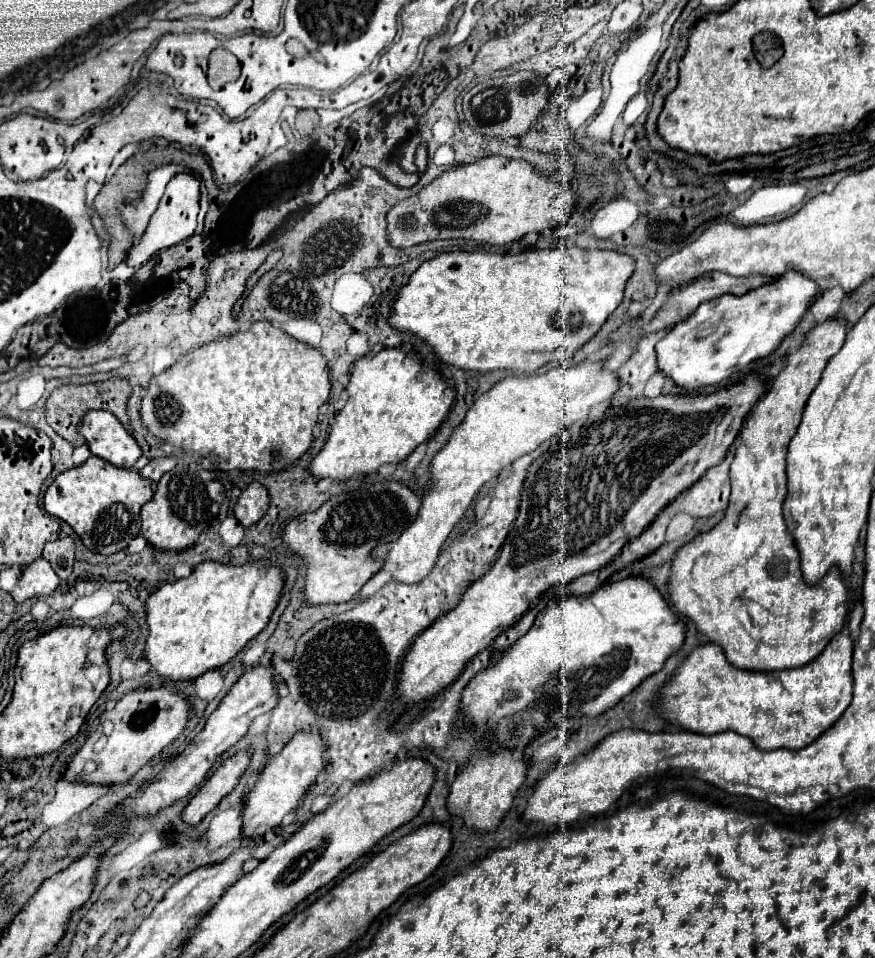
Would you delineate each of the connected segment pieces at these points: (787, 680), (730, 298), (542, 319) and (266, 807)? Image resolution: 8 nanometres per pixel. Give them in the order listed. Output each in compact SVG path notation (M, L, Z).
M844 628L816 660L802 668L752 672L732 666L718 644L694 648L652 702L672 726L700 734L732 730L754 742L758 750L800 750L828 730L852 700L852 638Z
M790 270L780 276L778 282L754 288L744 296L722 294L722 298L714 298L712 302L702 302L694 314L678 322L656 344L658 368L672 378L676 386L686 390L714 386L732 372L772 354L782 338L800 322L818 290L810 278Z
M556 246L550 250L526 250L520 254L492 254L486 250L474 250L474 252L450 252L450 254L440 254L430 260L426 260L412 276L410 282L400 290L398 298L392 302L392 316L390 324L396 330L408 330L412 334L418 334L424 338L432 348L434 354L452 366L458 366L462 370L474 370L474 372L488 372L488 370L518 370L518 372L536 372L540 366L546 366L554 360L562 358L572 358L578 348L582 348L606 322L606 318L616 310L616 306L622 302L624 286L628 278L634 274L634 258L612 252L612 250L586 250L586 248L576 248L576 246Z
M298 732L276 756L268 760L250 794L246 796L242 816L242 838L262 840L266 832L272 832L282 824L286 814L298 808L308 788L316 782L320 770L326 766L324 748L324 738L318 732Z

